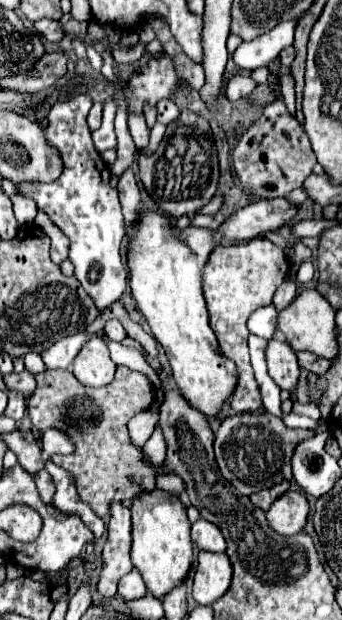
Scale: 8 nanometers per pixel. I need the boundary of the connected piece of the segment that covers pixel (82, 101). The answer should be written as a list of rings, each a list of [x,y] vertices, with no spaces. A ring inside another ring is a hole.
[[[74,92],[54,102],[48,110],[48,126],[44,138],[50,146],[56,146],[62,158],[62,174],[54,182],[20,182],[16,184],[18,194],[28,196],[36,202],[38,212],[46,212],[50,220],[70,240],[70,262],[74,264],[74,276],[80,280],[84,290],[94,298],[96,306],[104,310],[112,302],[120,300],[126,286],[128,274],[120,258],[120,244],[126,234],[122,222],[122,206],[118,190],[110,186],[110,168],[100,160],[94,150],[86,116],[92,108],[92,98],[86,92]],[[98,158],[98,170],[96,170]]]

